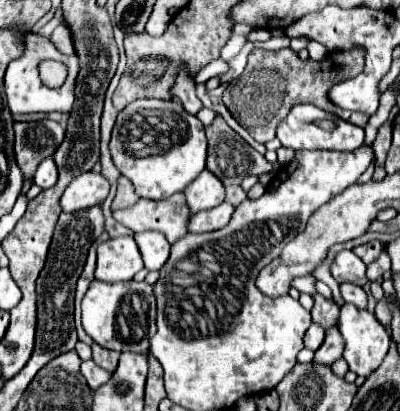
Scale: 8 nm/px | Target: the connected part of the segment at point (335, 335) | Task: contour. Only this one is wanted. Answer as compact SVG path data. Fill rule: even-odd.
M332 328L326 332L326 340L324 344L318 348L318 352L314 354L314 364L326 364L332 366L338 358L342 358L344 352L344 342L342 336L338 332L338 328Z

